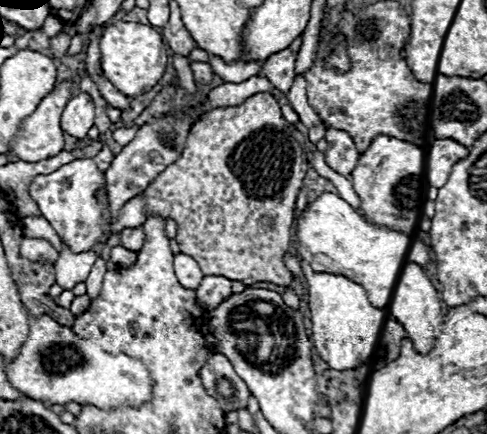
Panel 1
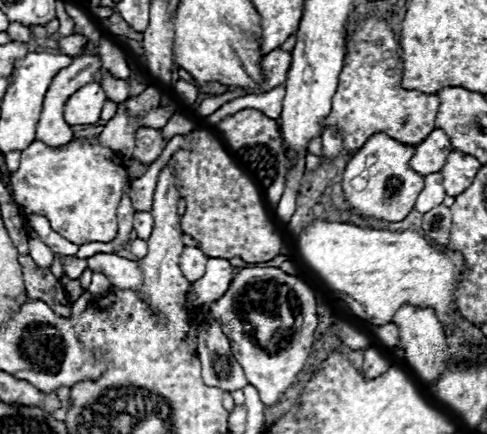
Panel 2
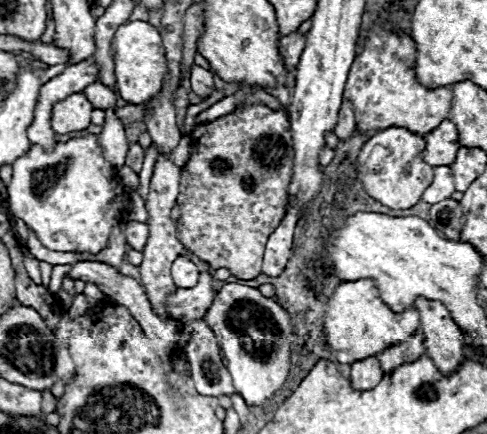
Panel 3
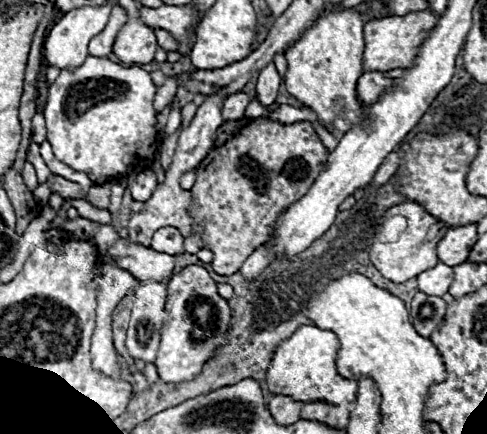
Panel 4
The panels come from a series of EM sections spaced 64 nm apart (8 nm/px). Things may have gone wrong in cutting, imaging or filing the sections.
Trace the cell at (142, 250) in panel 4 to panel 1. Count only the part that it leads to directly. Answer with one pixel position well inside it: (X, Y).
(214, 289)

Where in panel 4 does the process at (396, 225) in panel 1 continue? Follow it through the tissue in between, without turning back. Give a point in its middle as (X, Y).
(412, 254)

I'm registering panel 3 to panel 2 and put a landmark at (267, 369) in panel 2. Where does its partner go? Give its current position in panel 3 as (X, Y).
(257, 380)

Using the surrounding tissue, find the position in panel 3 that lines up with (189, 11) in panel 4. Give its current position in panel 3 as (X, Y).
(101, 59)

